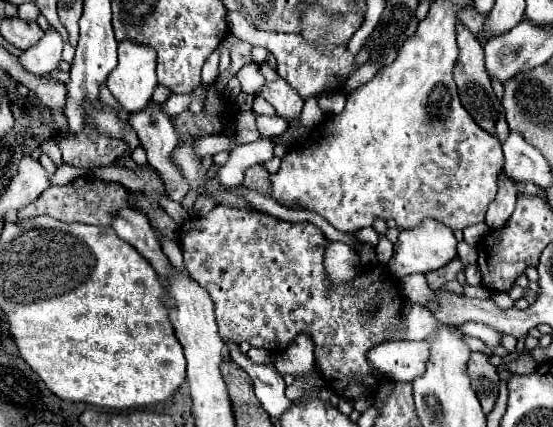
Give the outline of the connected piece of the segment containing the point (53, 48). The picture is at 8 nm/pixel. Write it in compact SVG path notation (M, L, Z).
M51 28L45 32L45 36L29 50L25 50L19 56L19 62L23 64L25 70L29 70L31 74L49 74L53 70L59 70L59 62L61 62L61 52L63 52L63 38L61 34Z

